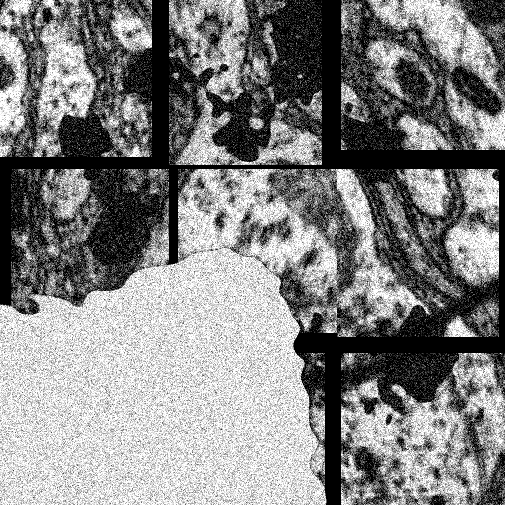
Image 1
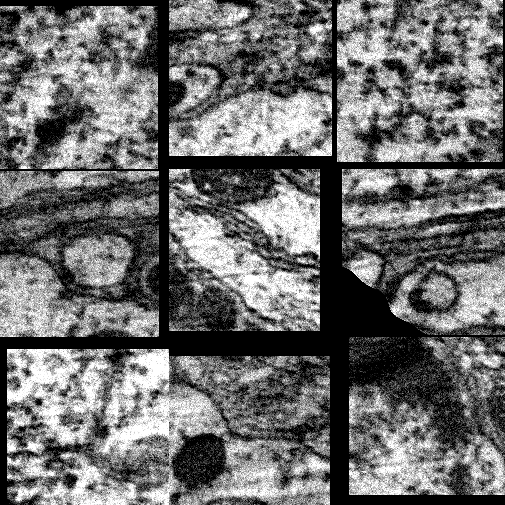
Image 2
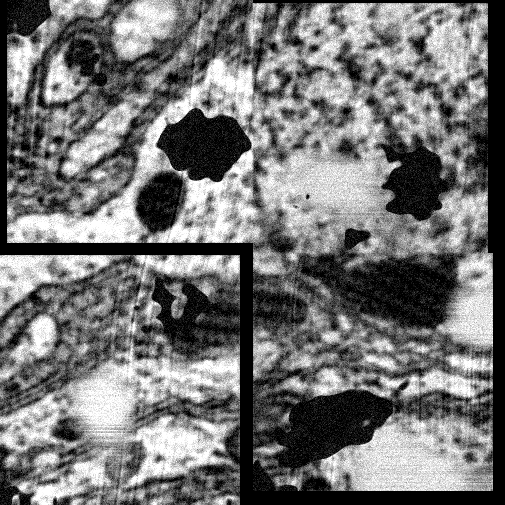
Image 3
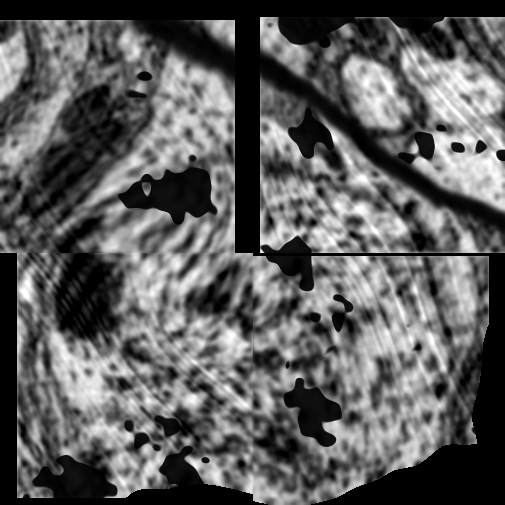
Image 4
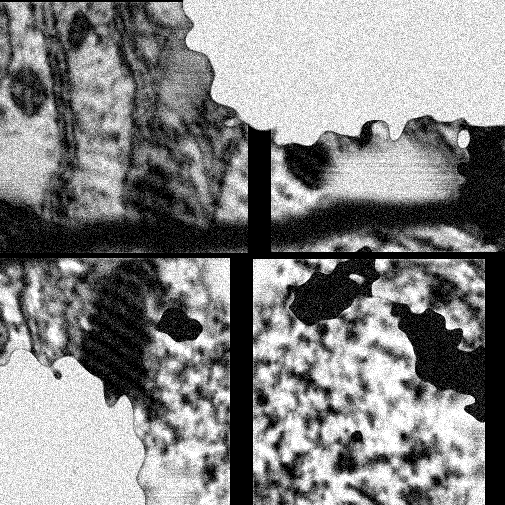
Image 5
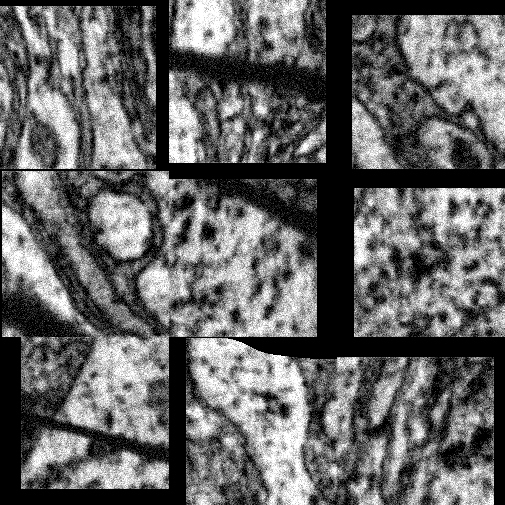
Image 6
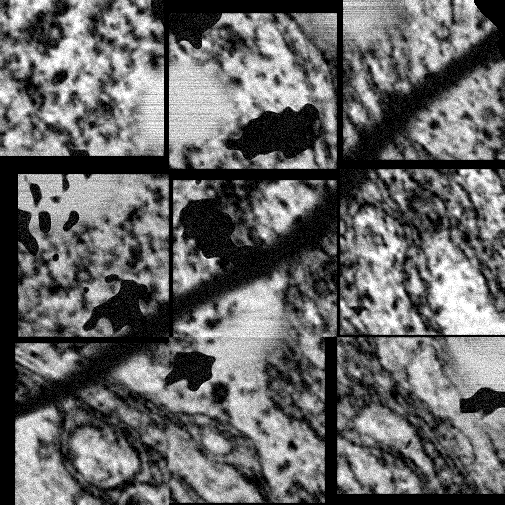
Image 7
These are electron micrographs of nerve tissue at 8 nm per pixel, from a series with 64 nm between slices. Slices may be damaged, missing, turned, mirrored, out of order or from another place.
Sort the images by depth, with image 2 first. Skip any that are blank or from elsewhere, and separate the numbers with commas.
2, 3, 5, 4, 1, 6, 7

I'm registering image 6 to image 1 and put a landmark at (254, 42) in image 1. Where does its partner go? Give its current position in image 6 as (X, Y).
(317, 426)

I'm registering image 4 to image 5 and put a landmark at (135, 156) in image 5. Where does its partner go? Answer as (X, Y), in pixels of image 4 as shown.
(88, 75)

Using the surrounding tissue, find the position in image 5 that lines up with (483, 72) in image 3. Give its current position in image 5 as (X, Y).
(290, 467)

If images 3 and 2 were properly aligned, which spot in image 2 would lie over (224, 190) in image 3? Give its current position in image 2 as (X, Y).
(160, 422)

